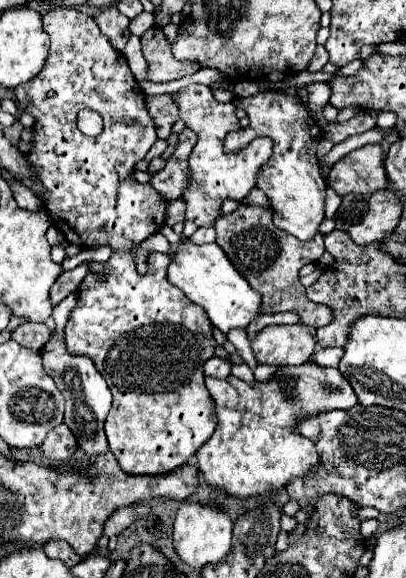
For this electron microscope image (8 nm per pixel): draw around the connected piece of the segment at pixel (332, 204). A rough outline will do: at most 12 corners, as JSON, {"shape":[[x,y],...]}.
{"shape":[[330,186],[326,194],[326,218],[334,218],[336,210],[342,204]]}

